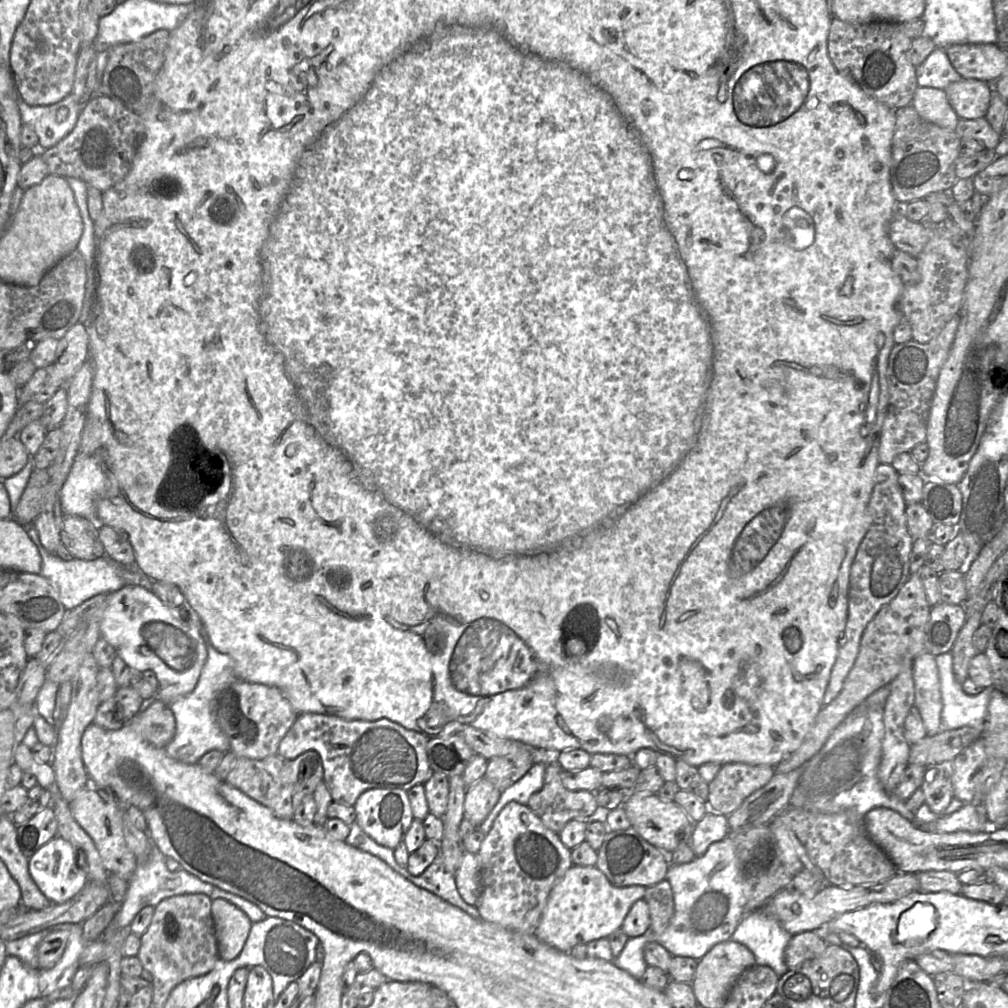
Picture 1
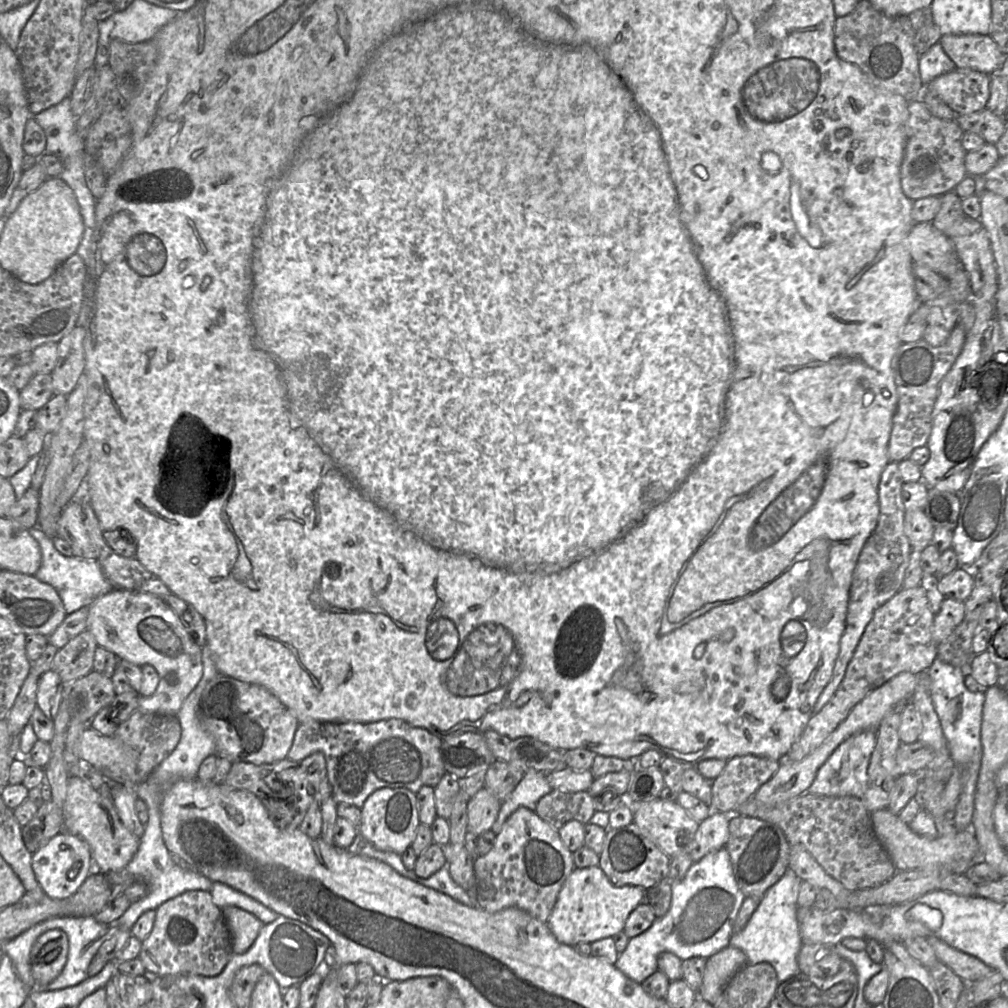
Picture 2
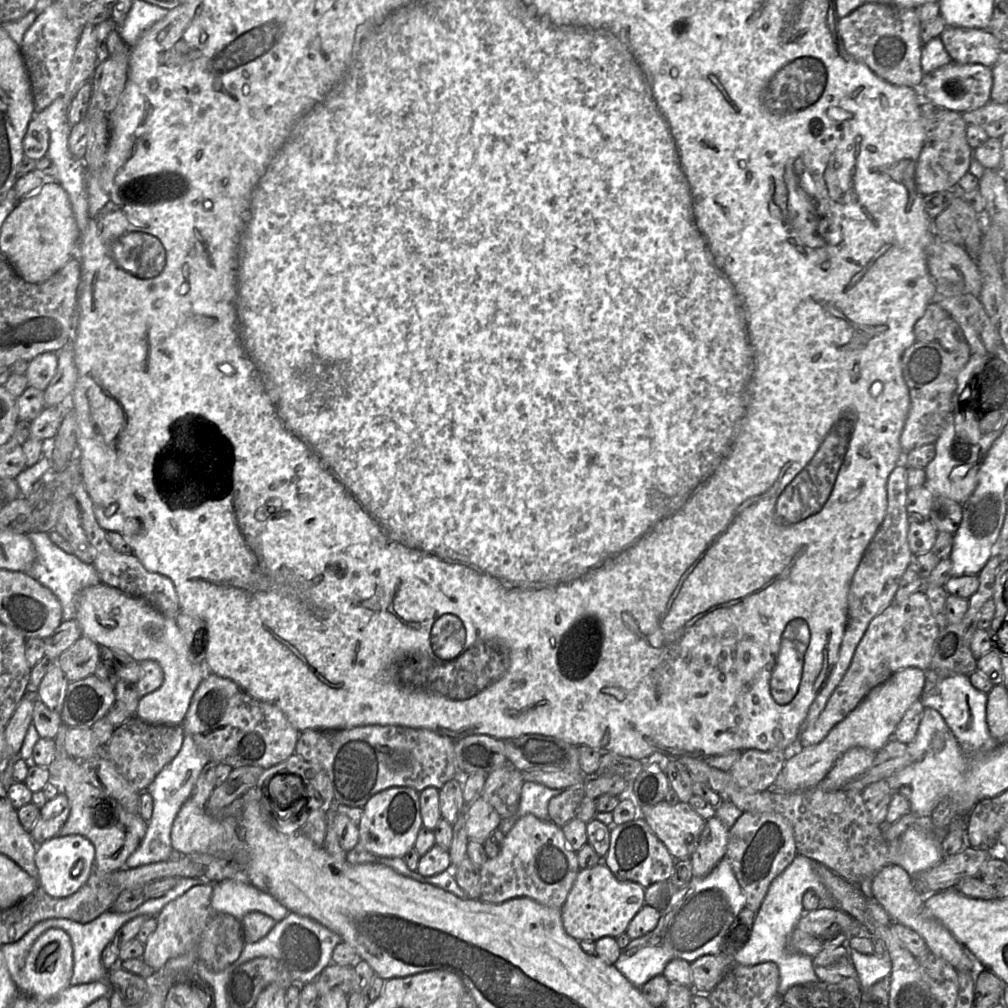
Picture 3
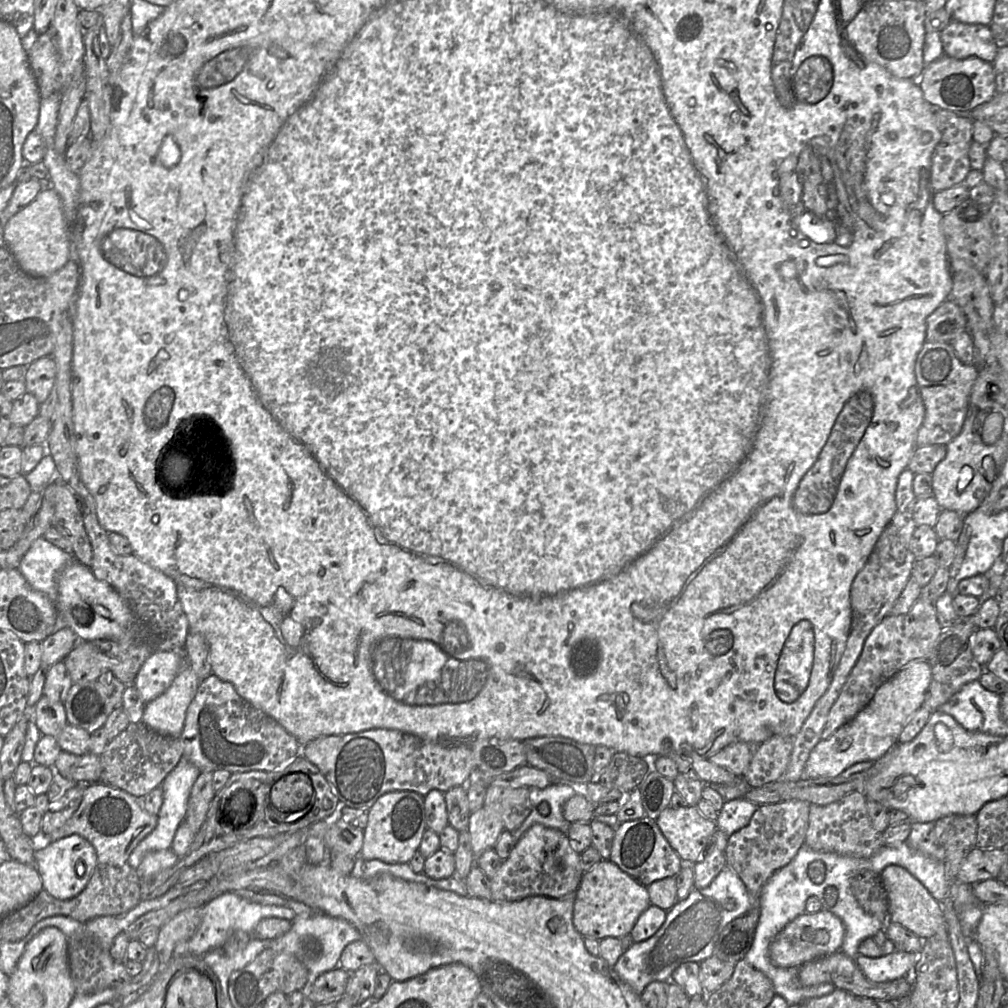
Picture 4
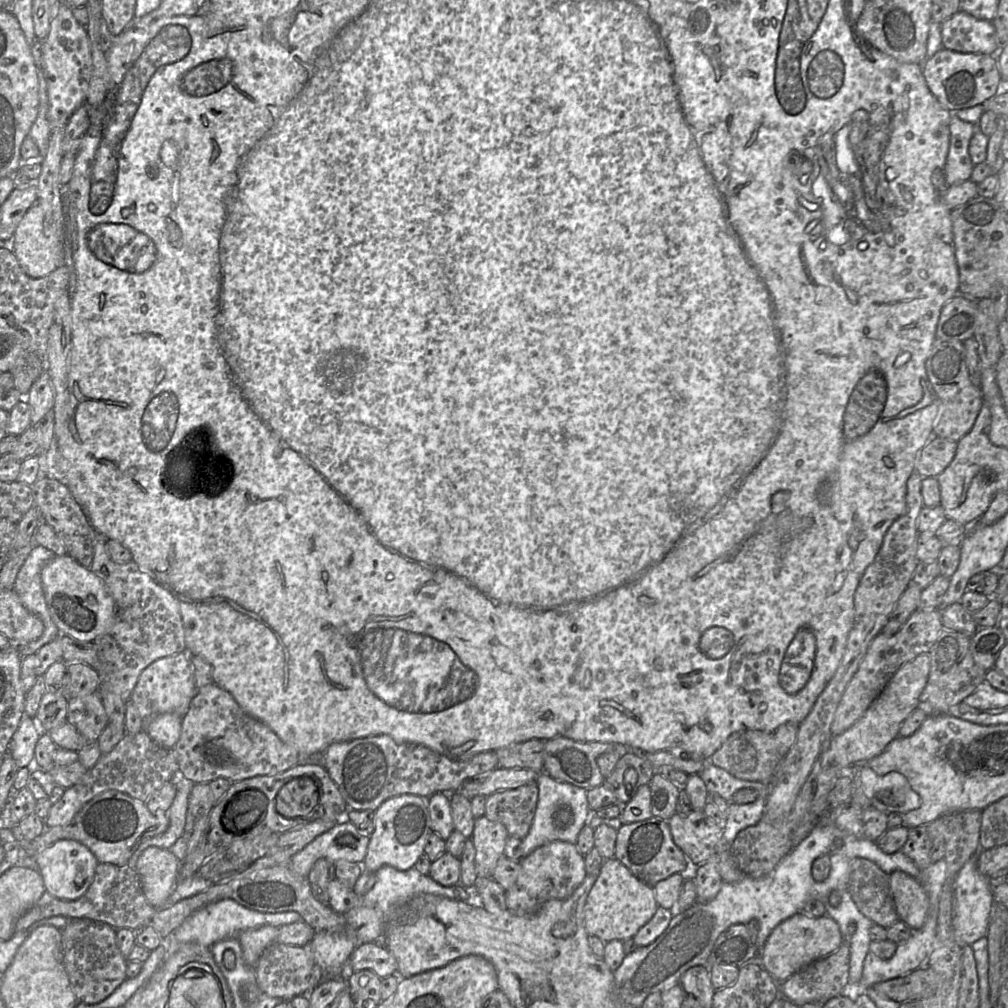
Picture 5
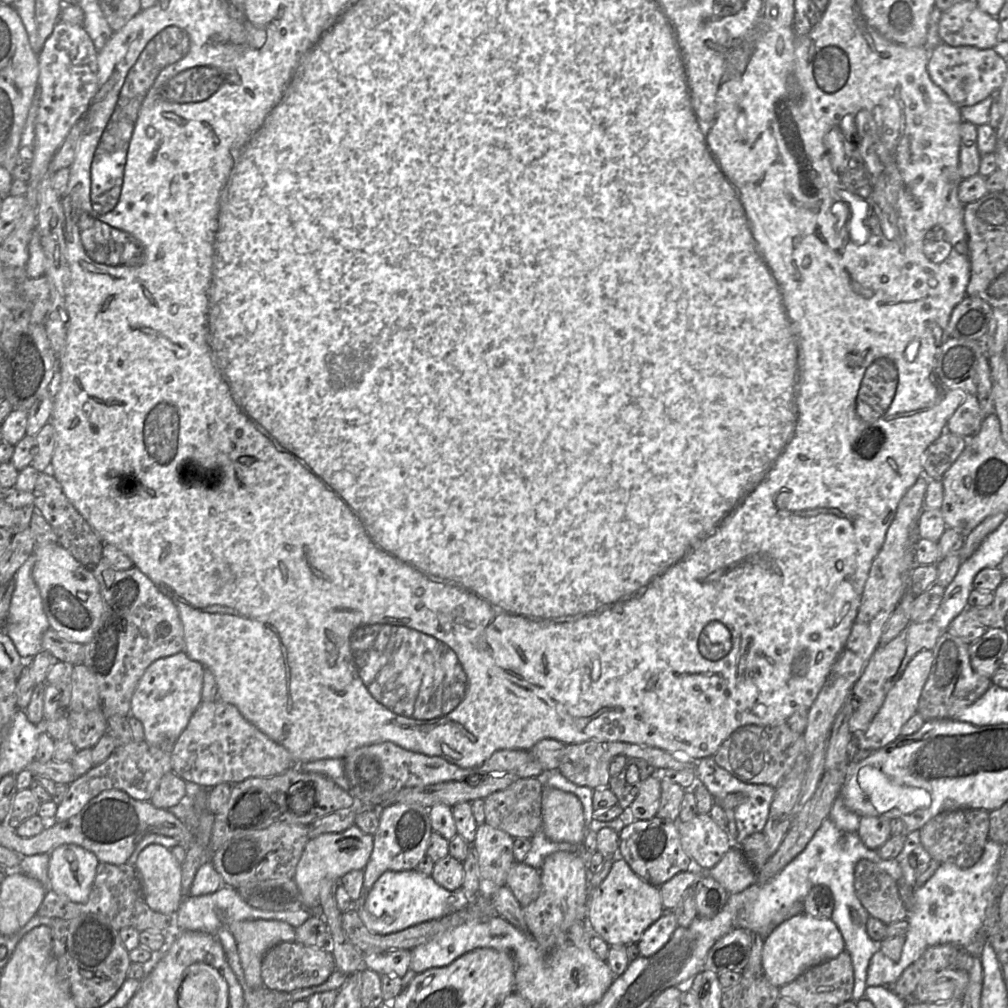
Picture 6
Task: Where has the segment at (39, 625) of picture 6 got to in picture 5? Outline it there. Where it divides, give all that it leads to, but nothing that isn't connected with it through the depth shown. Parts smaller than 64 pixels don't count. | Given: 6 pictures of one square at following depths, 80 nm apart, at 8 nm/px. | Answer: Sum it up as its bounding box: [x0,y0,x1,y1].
[14,546,61,658]

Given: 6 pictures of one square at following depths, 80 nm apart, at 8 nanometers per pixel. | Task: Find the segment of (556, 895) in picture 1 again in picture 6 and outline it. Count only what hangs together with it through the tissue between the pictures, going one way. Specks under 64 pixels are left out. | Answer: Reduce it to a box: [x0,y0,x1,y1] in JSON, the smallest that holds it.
[587,859,662,946]

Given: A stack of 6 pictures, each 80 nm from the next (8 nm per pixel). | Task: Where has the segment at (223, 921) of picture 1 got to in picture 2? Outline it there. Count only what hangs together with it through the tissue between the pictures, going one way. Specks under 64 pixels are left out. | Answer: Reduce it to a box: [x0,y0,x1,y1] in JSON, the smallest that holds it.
[221,906,264,954]

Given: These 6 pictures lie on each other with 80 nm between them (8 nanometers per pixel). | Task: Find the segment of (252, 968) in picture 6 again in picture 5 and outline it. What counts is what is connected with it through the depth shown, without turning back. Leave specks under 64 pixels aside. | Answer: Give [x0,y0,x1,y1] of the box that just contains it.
[238,925,279,967]

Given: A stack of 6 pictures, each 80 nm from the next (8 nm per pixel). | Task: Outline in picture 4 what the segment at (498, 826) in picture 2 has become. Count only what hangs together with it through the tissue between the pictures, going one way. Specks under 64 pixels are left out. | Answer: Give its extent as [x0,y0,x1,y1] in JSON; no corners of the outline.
[510,782,581,841]

